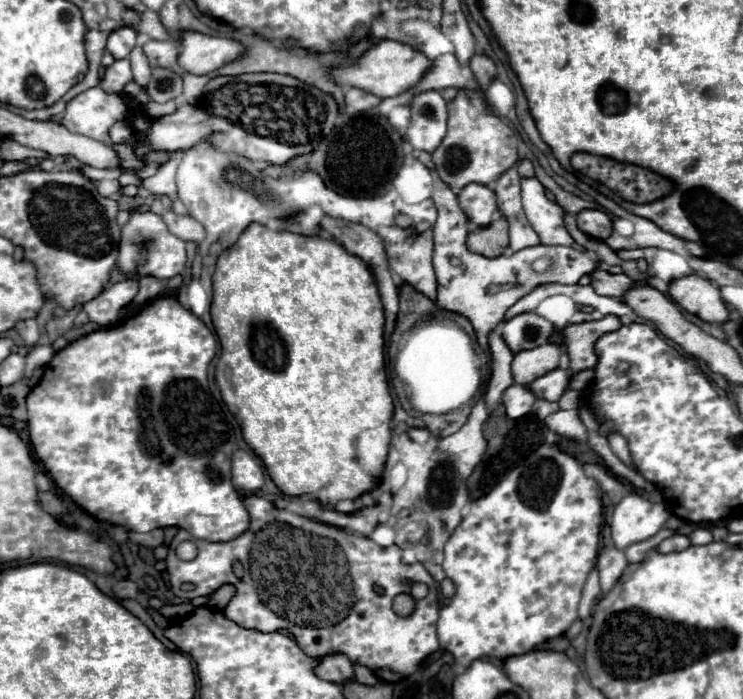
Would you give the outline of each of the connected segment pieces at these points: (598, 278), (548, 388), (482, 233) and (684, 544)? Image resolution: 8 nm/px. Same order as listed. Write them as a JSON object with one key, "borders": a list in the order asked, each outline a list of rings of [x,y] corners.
{"borders":[[[[594,269],[594,273],[590,273],[590,287],[598,293],[598,295],[606,295],[606,297],[616,297],[622,299],[624,291],[632,285],[632,279],[624,273],[608,273],[606,269]]],[[[554,369],[538,377],[534,383],[530,383],[530,391],[546,401],[558,401],[568,389],[568,385],[570,385],[570,373],[564,369]]],[[[496,215],[496,219],[486,227],[476,227],[468,235],[468,249],[486,257],[498,257],[508,247],[508,233],[506,233],[506,217]]],[[[676,533],[676,535],[668,537],[668,539],[664,539],[664,541],[658,545],[658,551],[660,551],[660,553],[682,551],[682,549],[688,549],[690,545],[692,545],[692,543],[690,543],[690,539],[688,539],[686,535],[680,535],[680,533]]]]}

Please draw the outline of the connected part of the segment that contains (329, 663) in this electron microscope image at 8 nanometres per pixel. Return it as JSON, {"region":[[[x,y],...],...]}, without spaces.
{"region":[[[328,653],[326,657],[320,657],[314,673],[320,679],[332,681],[332,683],[346,683],[346,681],[354,681],[354,667],[350,663],[350,659],[342,653]]]}

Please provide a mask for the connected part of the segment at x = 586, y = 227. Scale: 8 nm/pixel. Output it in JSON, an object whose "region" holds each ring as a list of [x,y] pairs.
{"region":[[[584,209],[576,215],[578,229],[594,239],[608,239],[612,233],[612,219],[606,211],[602,209]]]}

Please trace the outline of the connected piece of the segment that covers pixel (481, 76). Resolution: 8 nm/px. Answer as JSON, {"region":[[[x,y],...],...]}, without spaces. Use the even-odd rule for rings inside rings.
{"region":[[[482,53],[472,55],[470,69],[472,69],[472,73],[474,73],[480,89],[486,89],[490,85],[490,81],[496,77],[496,65],[494,65],[494,61],[490,57],[482,55]]]}

